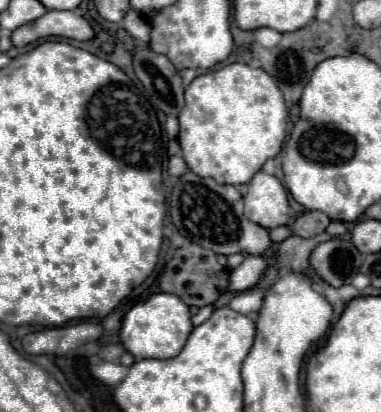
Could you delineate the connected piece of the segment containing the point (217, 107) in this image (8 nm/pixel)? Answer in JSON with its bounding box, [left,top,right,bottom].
[178,62,288,184]

